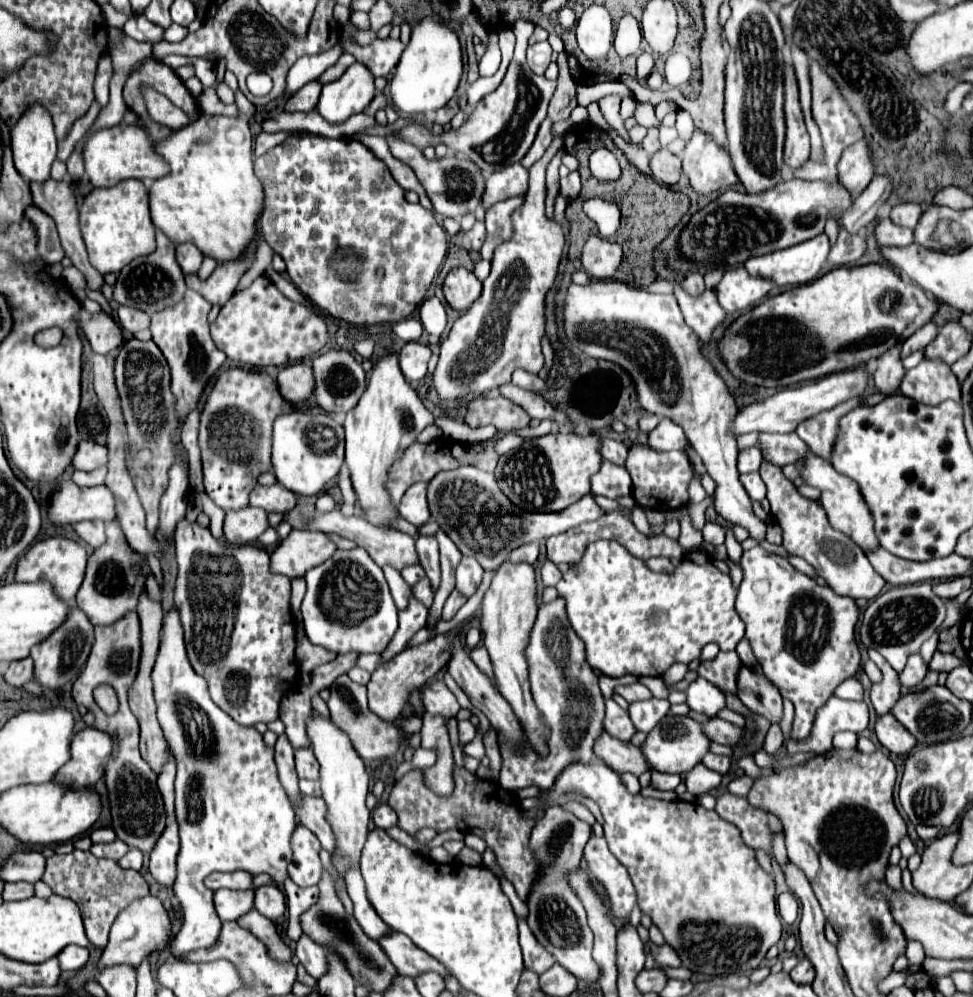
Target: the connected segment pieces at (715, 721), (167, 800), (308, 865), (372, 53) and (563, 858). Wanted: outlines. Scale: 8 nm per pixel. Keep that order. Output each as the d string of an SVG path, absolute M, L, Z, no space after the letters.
M710 718L708 722L702 722L704 734L708 734L710 740L726 744L726 746L738 746L742 742L742 728L736 728L720 718Z
M170 760L164 768L162 768L162 774L158 776L158 790L162 794L162 800L164 800L164 806L166 806L166 814L170 818L174 818L174 774L176 774L176 764L174 760Z
M296 826L296 832L292 836L292 850L294 850L294 858L288 864L290 878L300 888L318 884L322 878L322 862L318 858L320 852L318 838L308 828Z
M374 40L368 46L358 46L358 44L350 44L348 52L352 52L356 56L358 62L364 62L366 66L370 66L370 72L378 78L378 76L390 76L392 70L396 68L400 54L404 50L404 44L400 40Z
M560 804L548 808L536 822L530 836L530 850L538 862L538 880L526 898L528 904L528 926L536 940L554 956L554 960L570 970L576 978L596 980L598 966L592 960L592 930L586 924L586 910L572 892L568 872L578 870L582 862L582 850L592 834L590 824L566 814Z

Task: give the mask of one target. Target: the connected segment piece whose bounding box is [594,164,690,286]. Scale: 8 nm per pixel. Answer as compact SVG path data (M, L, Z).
M624 164L622 170L624 170L622 178L618 182L610 184L610 194L608 194L608 190L604 190L606 186L598 186L594 196L604 196L604 198L610 196L610 200L616 200L616 204L620 206L622 222L620 222L616 236L624 248L624 256L630 258L630 262L634 266L634 274L630 276L630 280L636 284L648 286L656 280L652 252L680 224L684 214L688 214L690 198L686 194L680 194L680 192L666 188L664 184L662 186L656 184L652 178L644 176L636 166Z

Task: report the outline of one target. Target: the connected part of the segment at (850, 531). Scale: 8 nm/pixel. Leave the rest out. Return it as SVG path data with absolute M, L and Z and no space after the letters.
M812 452L804 454L804 458L800 458L800 460L804 460L804 466L800 468L800 478L804 480L804 484L820 490L820 498L818 500L820 500L822 508L826 510L826 516L828 516L830 524L836 530L848 534L856 544L862 546L864 552L868 552L874 546L878 546L878 540L876 540L876 534L874 534L872 516L868 512L868 506L862 500L862 494L858 490L856 482L852 482L852 478L836 472L830 462L826 462L824 458L820 458L820 456L812 454Z

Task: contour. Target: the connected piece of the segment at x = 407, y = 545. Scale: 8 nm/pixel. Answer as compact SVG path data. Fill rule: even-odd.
M332 510L332 512L320 514L320 516L312 518L312 520L308 520L308 528L310 530L320 530L320 532L326 532L326 534L338 534L342 538L354 540L358 546L362 546L378 562L378 566L390 564L396 570L402 570L408 564L418 564L418 556L416 556L416 550L414 550L414 538L412 536L408 536L404 532L398 532L398 530L392 530L392 528L372 526L362 516L350 516L350 518L346 518L340 510Z

